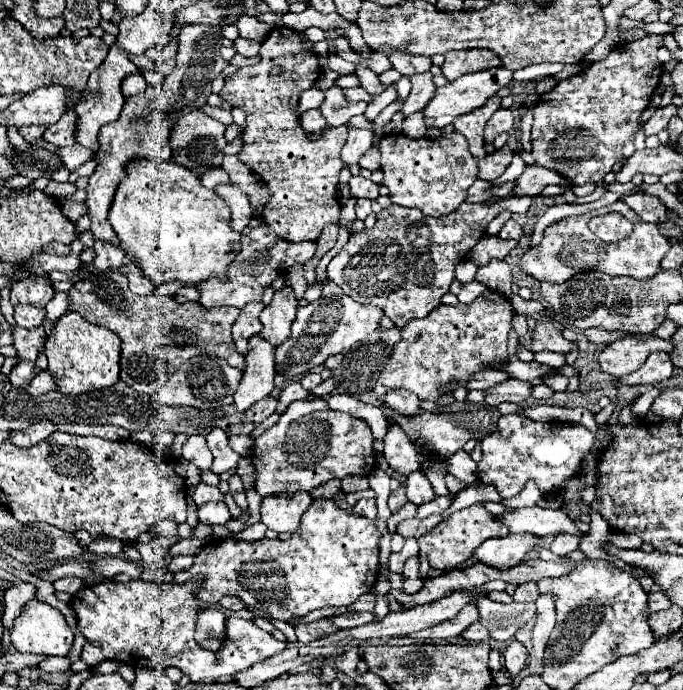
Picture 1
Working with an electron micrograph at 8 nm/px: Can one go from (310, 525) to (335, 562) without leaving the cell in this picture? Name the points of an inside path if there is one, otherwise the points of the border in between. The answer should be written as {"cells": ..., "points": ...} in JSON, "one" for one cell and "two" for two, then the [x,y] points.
{"cells":"one","points":[[335,559]]}

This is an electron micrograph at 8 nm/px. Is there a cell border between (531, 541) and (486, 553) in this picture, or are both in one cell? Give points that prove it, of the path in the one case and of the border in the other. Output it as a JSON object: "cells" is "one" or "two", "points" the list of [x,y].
{"cells":"one","points":[[509,549]]}

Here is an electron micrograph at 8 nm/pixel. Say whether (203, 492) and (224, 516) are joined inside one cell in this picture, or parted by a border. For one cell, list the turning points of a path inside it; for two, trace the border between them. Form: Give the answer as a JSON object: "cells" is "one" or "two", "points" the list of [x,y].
{"cells":"two","points":[[198,507],[201,506],[201,504],[206,504],[207,502],[223,501]]}

